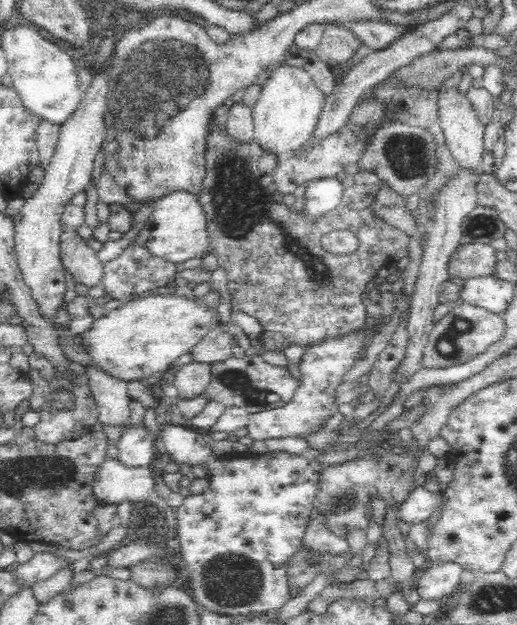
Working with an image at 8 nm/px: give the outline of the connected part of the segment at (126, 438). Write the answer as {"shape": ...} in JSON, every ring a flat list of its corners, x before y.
{"shape":[[126,424,117,443,119,448,117,461,128,468,149,468,153,462,152,442,153,438,146,426,136,428]]}

